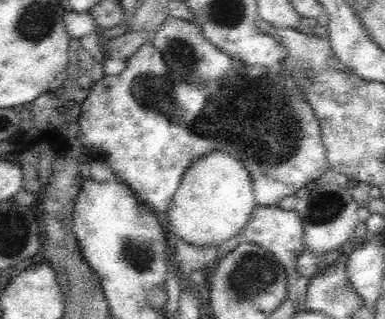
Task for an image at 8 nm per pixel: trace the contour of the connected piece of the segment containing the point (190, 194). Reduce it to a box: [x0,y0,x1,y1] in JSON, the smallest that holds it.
[167,153,256,248]

